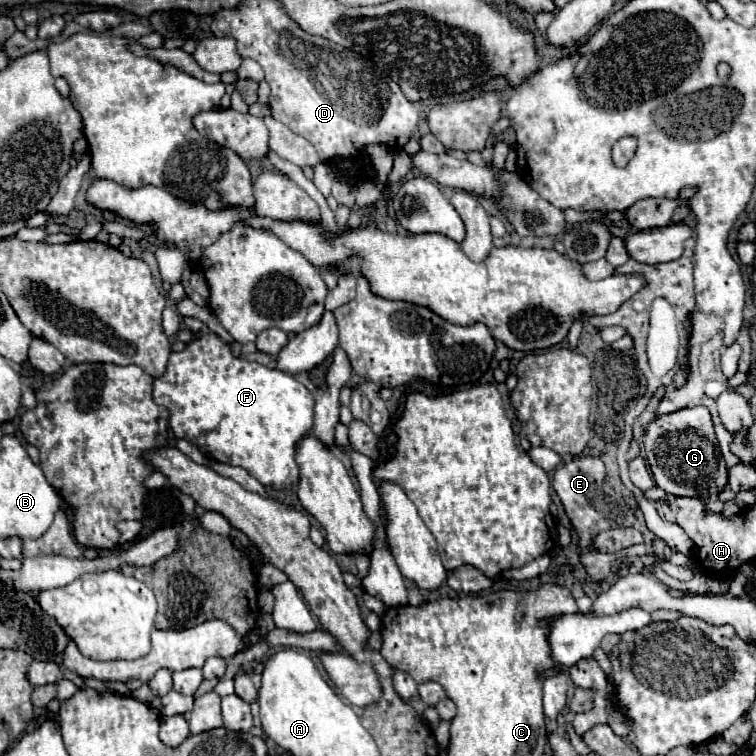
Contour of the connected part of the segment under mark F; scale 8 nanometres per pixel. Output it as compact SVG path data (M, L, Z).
M208 333L186 343L184 351L170 353L166 373L154 379L154 401L170 411L168 425L174 435L196 445L208 459L244 467L262 485L272 489L288 489L298 481L294 451L298 439L310 433L314 425L314 399L292 375L236 357L228 343L224 343L216 333Z

